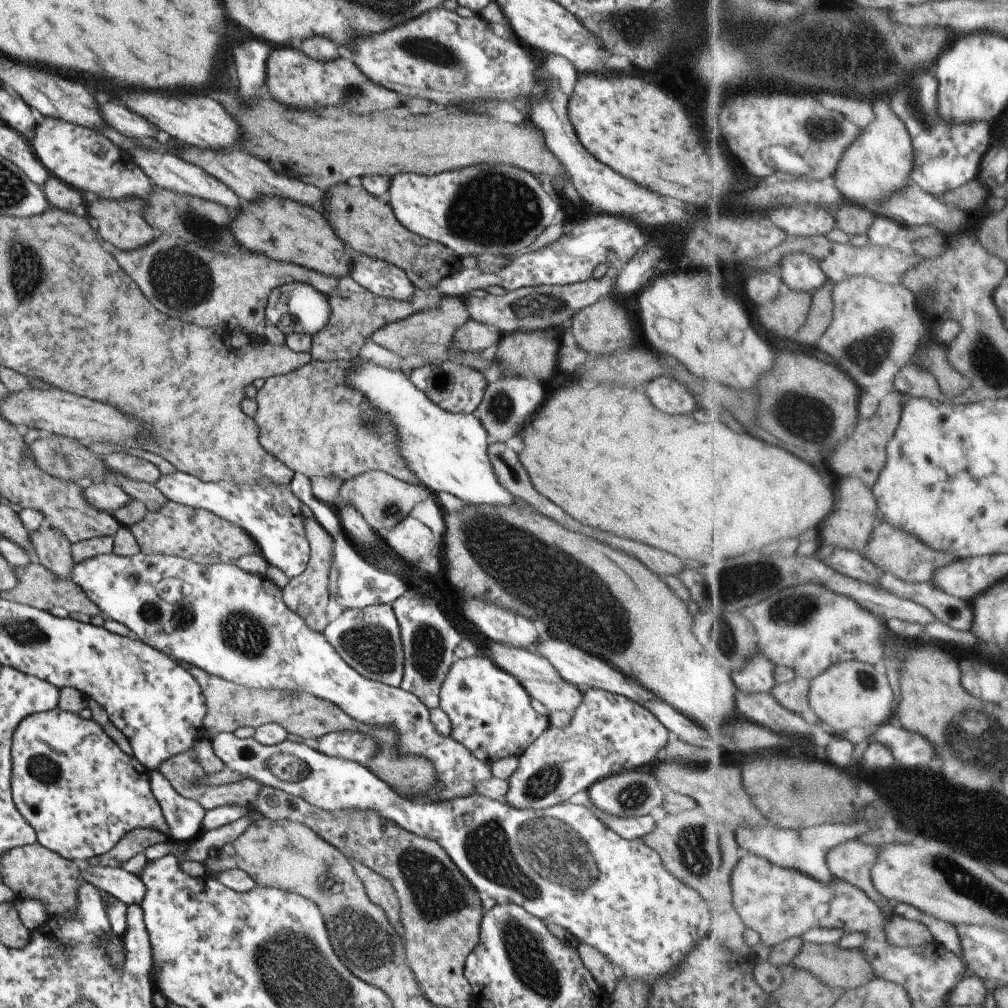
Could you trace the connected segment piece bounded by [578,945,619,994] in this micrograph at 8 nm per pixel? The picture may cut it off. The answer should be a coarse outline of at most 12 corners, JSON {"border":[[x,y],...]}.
{"border":[[580,945],[581,964],[605,992],[612,993],[617,968],[593,947]]}

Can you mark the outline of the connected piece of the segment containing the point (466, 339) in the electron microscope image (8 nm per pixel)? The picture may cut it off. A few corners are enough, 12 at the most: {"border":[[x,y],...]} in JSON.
{"border":[[469,318],[455,331],[453,350],[480,353],[499,342],[492,326]]}

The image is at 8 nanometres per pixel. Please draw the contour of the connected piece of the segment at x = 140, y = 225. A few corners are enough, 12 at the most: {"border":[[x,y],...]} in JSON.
{"border":[[142,199],[85,203],[99,236],[117,250],[149,244],[156,234]]}

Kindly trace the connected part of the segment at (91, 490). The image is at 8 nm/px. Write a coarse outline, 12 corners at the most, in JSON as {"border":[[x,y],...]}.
{"border":[[105,481],[86,483],[83,498],[97,510],[112,513],[129,500]]}

